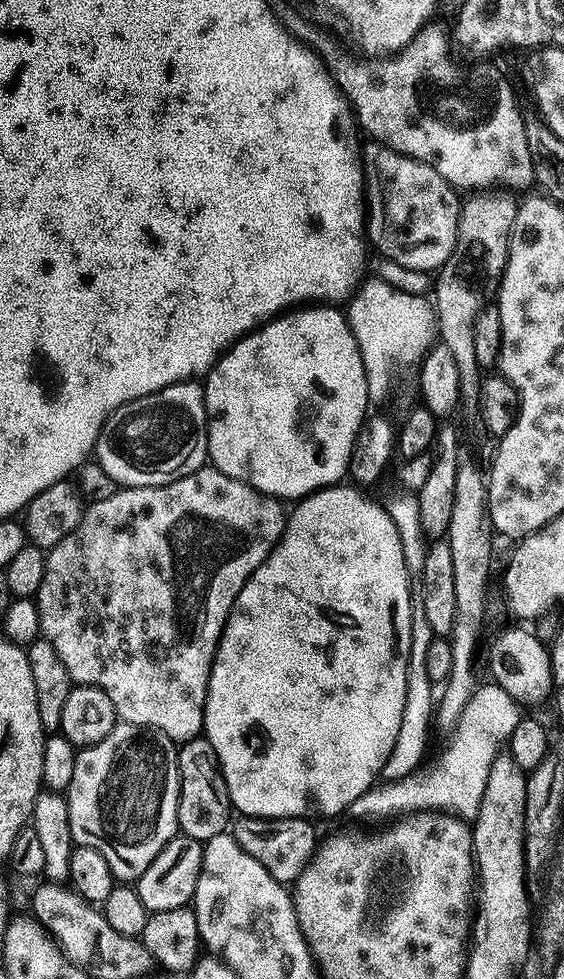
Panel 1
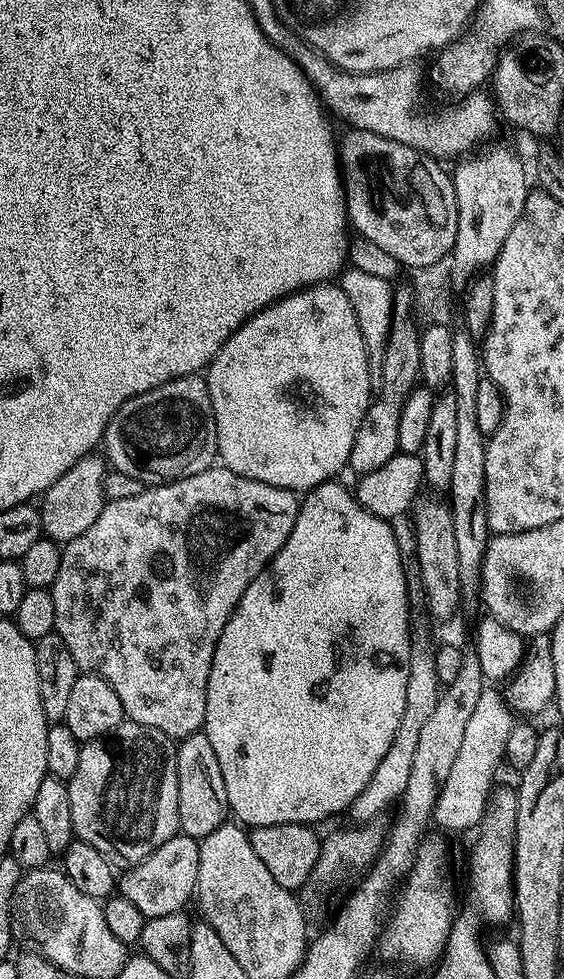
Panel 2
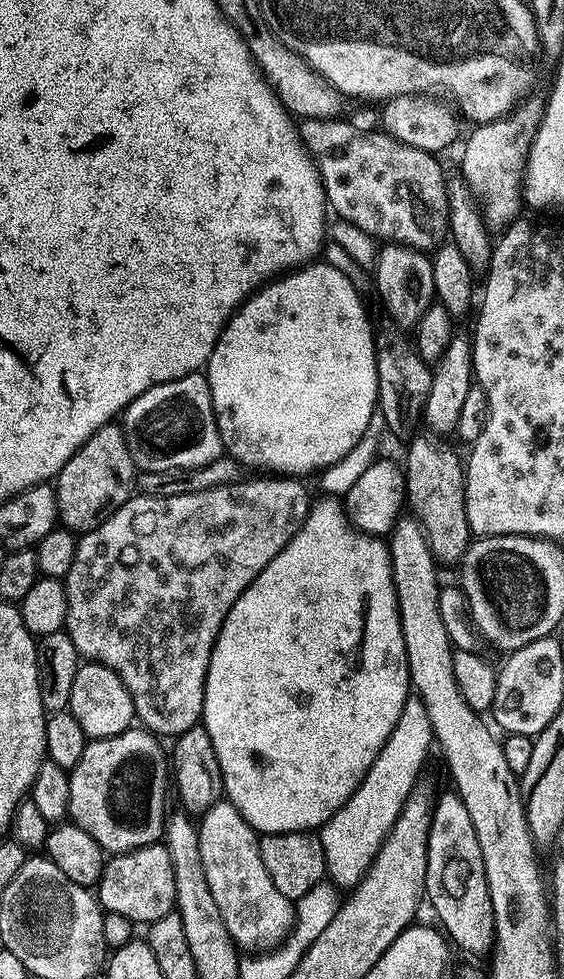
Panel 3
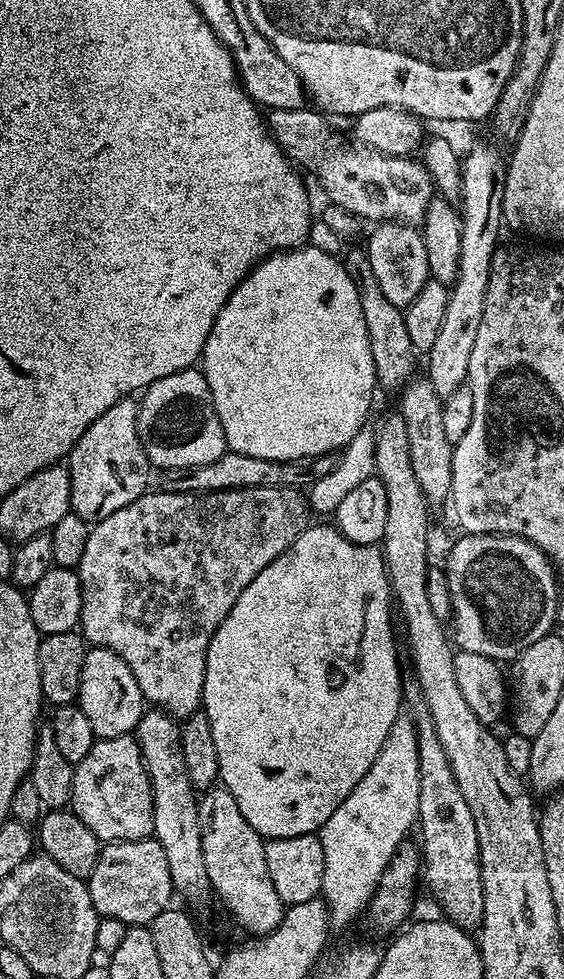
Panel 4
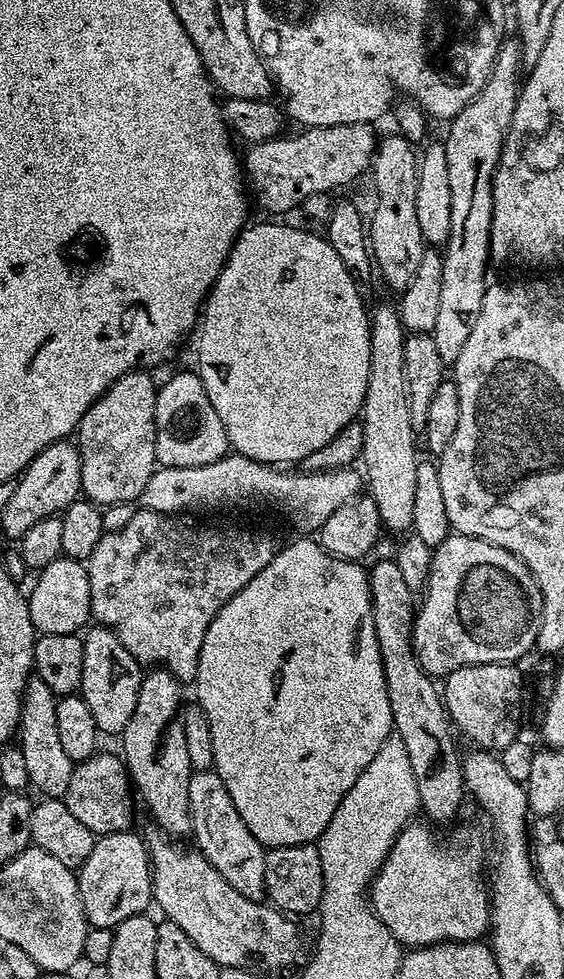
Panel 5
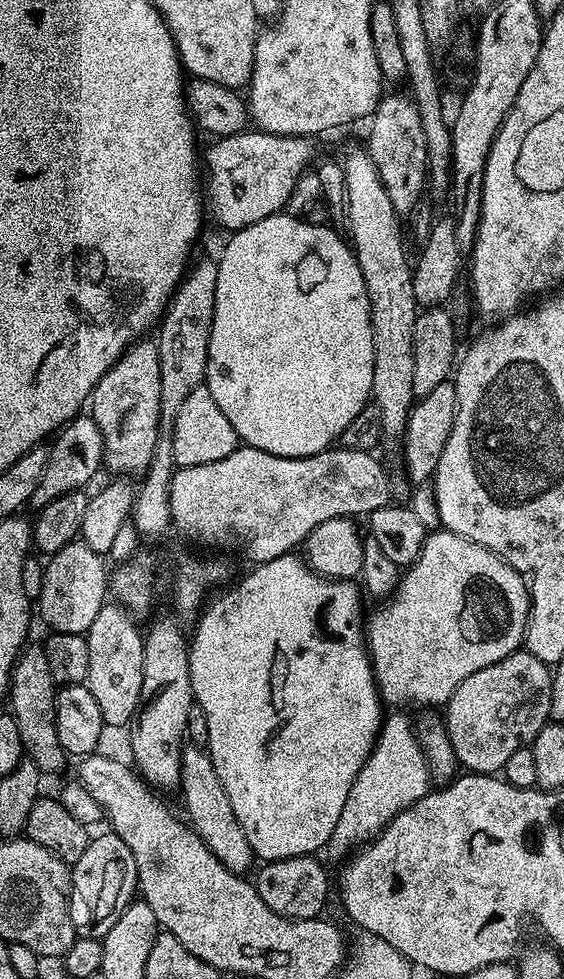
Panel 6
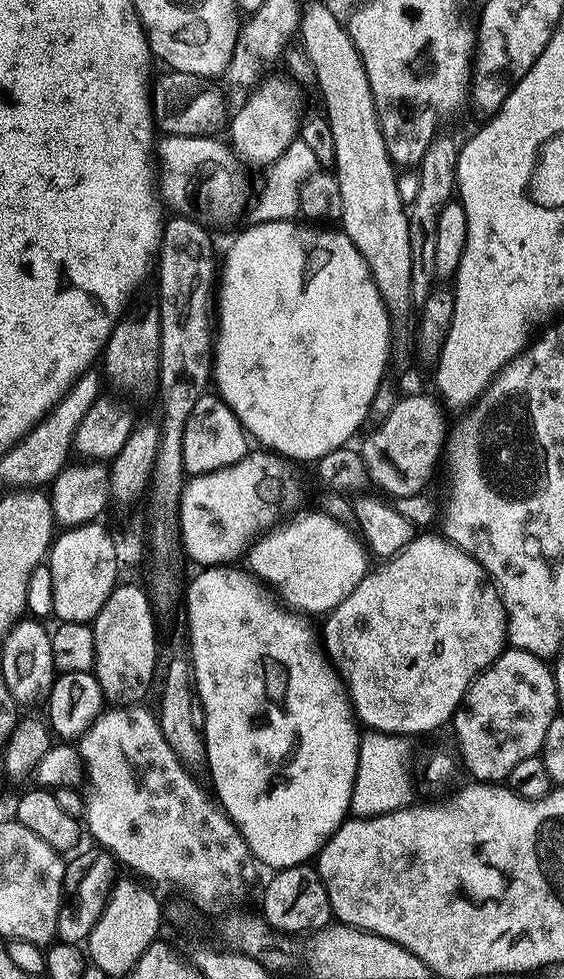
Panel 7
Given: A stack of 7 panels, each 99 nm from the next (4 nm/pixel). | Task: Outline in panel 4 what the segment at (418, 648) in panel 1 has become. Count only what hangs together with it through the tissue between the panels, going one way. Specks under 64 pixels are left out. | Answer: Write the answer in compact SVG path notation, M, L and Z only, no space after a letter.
M401 714L390 726L374 766L354 790L326 818L318 833L322 842L324 873L322 874L323 902L328 910L328 922L333 929L348 928L363 917L380 884L382 874L397 849L404 843L408 831L413 831L419 814L418 738L413 721Z

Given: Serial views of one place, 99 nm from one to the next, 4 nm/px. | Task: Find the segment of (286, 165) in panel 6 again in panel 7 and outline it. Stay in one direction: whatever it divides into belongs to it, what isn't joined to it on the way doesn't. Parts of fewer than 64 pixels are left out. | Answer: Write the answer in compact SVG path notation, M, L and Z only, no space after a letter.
M165 135L158 144L159 195L169 209L187 210L205 226L232 224L243 212L245 215L250 204L248 180L240 162L241 157L216 136Z

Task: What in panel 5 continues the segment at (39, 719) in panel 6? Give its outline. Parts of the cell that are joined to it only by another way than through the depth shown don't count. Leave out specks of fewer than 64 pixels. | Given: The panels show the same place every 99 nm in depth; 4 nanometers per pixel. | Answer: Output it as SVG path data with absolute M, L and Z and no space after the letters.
M35 678L29 679L24 687L24 697L20 703L20 727L18 729L18 747L26 761L26 774L29 785L37 788L44 798L62 798L66 794L66 786L70 786L70 774L74 774L76 764L62 750L62 742L58 735L58 697L52 693L46 682Z

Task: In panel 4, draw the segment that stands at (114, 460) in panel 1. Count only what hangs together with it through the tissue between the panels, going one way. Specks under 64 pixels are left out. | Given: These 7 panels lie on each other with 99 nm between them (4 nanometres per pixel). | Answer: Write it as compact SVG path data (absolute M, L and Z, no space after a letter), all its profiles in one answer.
M190 367L185 372L170 374L143 389L138 403L138 438L153 469L202 466L222 458L226 451L222 422L218 422L203 371Z

